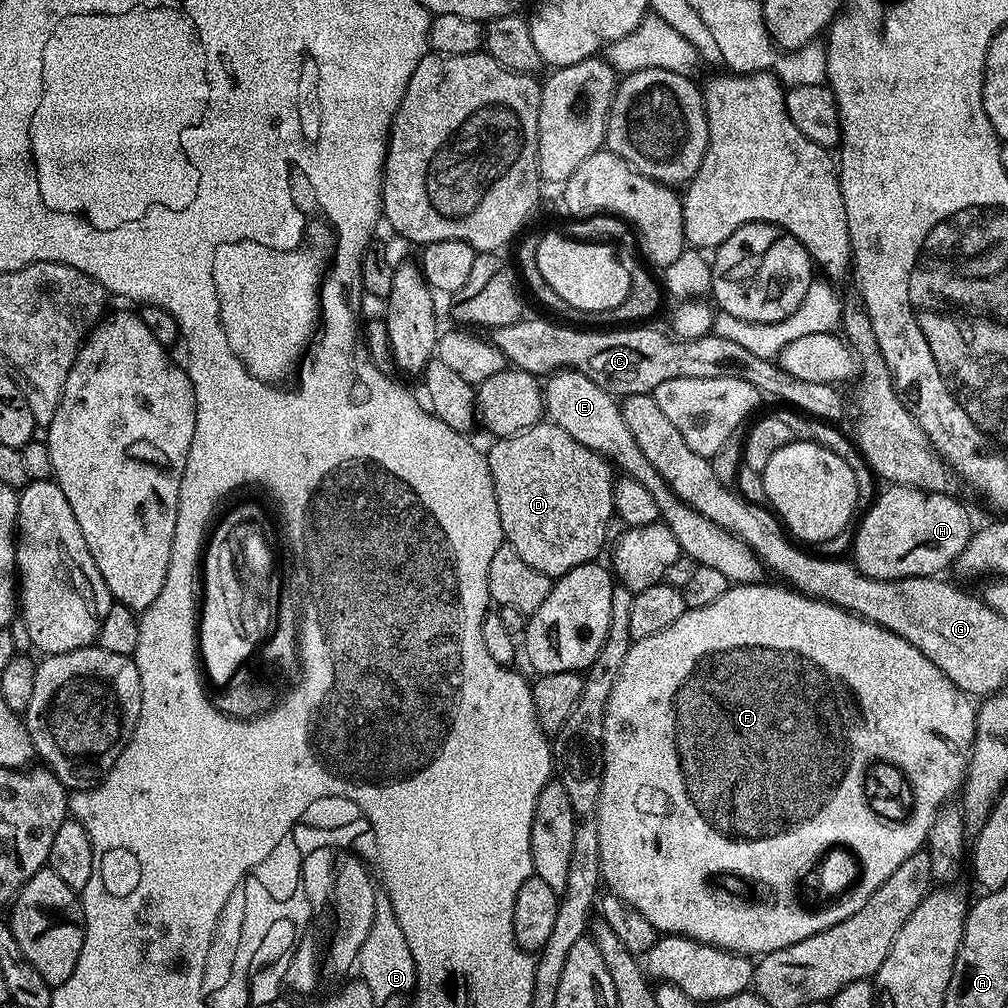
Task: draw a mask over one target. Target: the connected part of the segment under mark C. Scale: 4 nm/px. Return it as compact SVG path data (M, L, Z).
M540 316L534 317L533 320L528 319L522 318L517 324L495 329L490 339L511 367L521 368L541 378L561 370L575 370L598 382L598 386L602 386L617 398L655 393L656 388L662 386L662 382L670 382L670 378L742 378L765 397L773 396L776 400L785 400L788 406L815 416L818 420L840 422L844 416L844 396L840 393L843 391L838 390L837 385L826 382L802 382L802 378L786 374L786 370L780 367L779 363L760 358L758 354L746 350L741 343L734 342L731 338L709 334L702 338L682 340L667 331L664 333L656 328L648 328L652 326L624 326L619 330L612 330L616 332L579 332L568 324L555 324L554 321L543 320Z

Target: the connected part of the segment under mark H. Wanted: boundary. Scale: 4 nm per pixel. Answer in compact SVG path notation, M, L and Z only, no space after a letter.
M888 486L863 513L864 521L854 532L851 559L862 574L879 580L911 576L940 576L959 561L974 533L968 512L956 496L923 492L920 488Z

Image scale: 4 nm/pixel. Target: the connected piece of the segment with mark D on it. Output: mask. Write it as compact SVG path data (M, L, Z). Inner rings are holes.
M551 422L535 424L513 436L499 437L495 443L496 445L492 449L487 449L486 455L492 481L496 487L496 501L498 502L498 512L502 518L502 530L504 531L505 541L513 544L518 550L518 554L522 554L524 561L530 566L534 566L534 570L538 570L542 574L553 578L564 576L570 570L574 570L574 566L593 563L599 557L596 555L604 548L604 539L608 536L608 523L614 520L614 509L612 506L614 502L614 494L612 493L614 485L614 475L612 476L612 472L614 473L613 465L605 457L601 456L600 453L582 446L582 442L578 442L570 434L566 434L566 430L562 430L558 425Z

